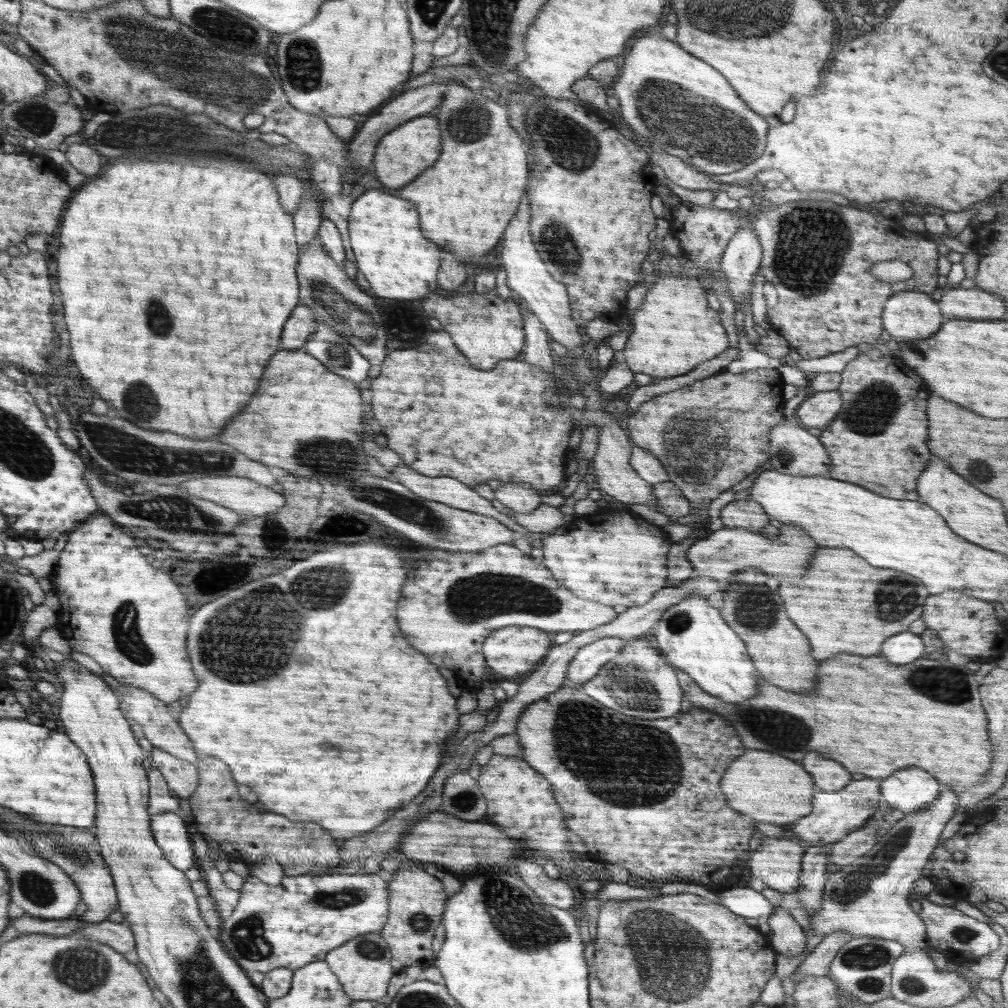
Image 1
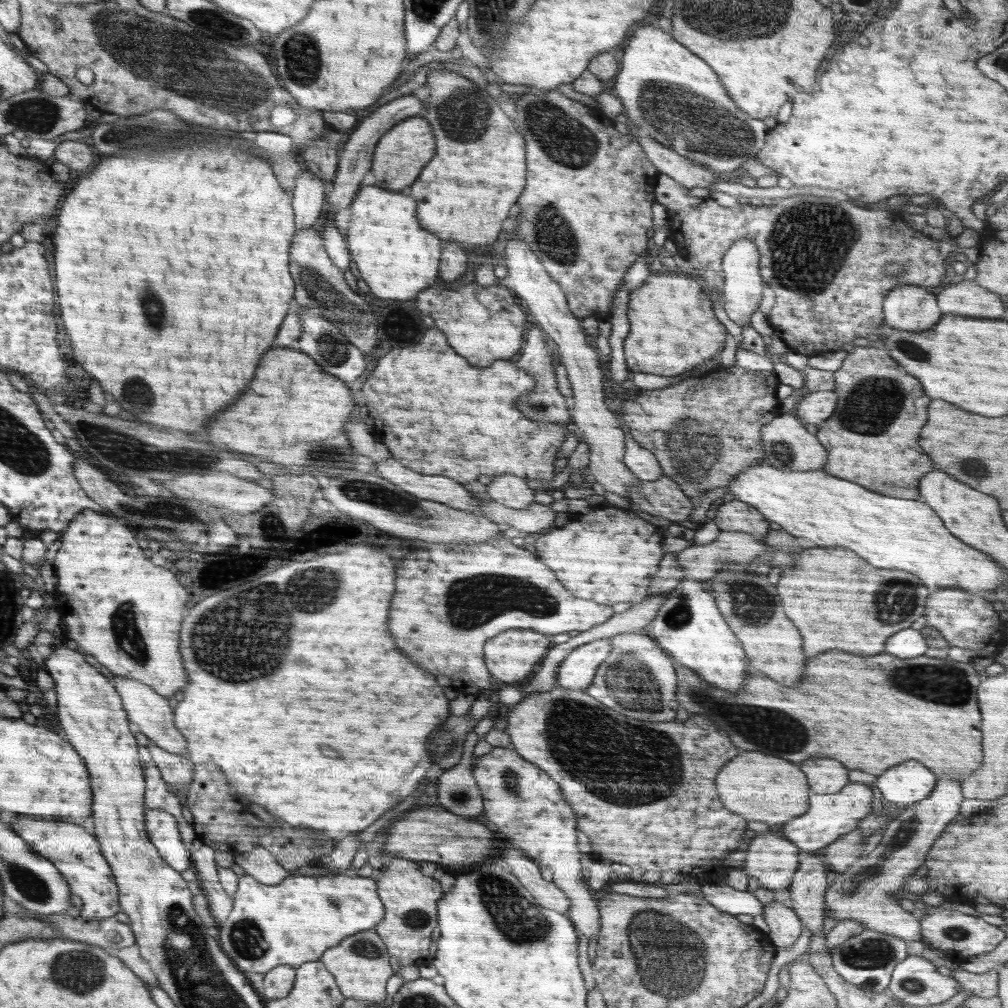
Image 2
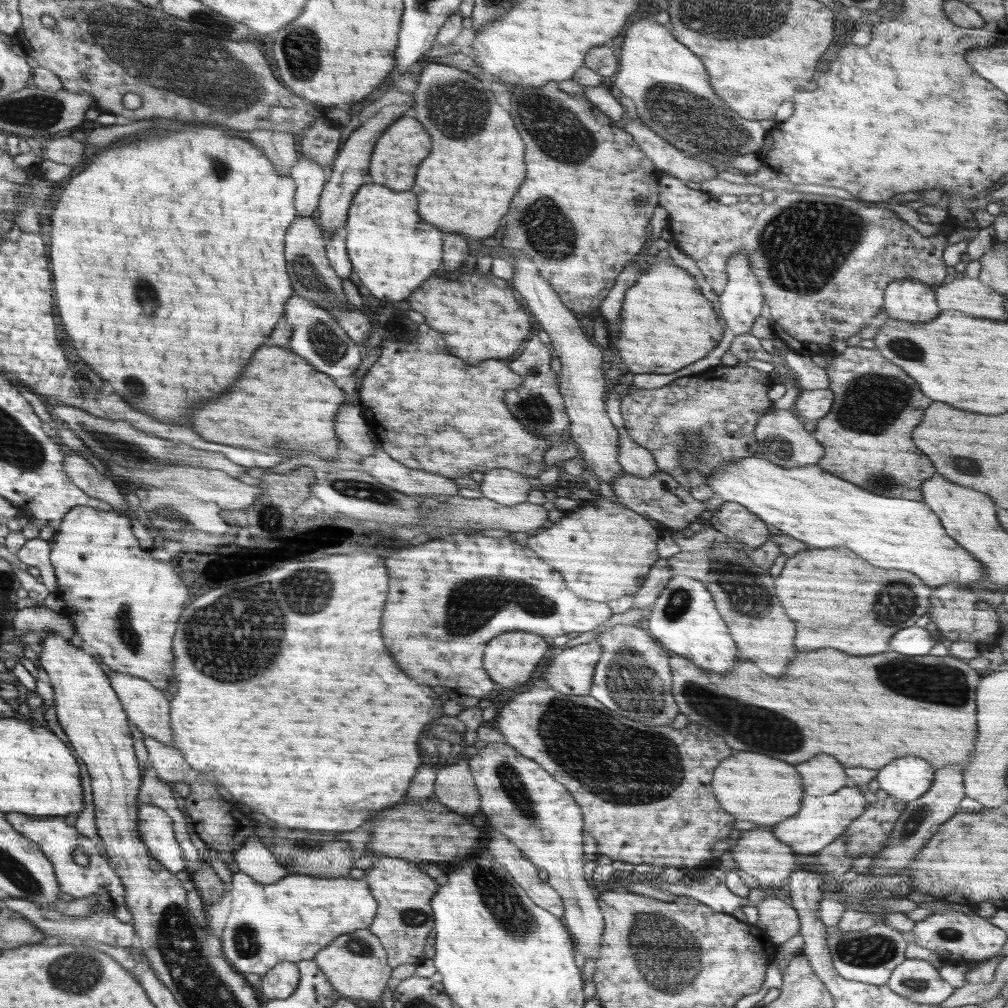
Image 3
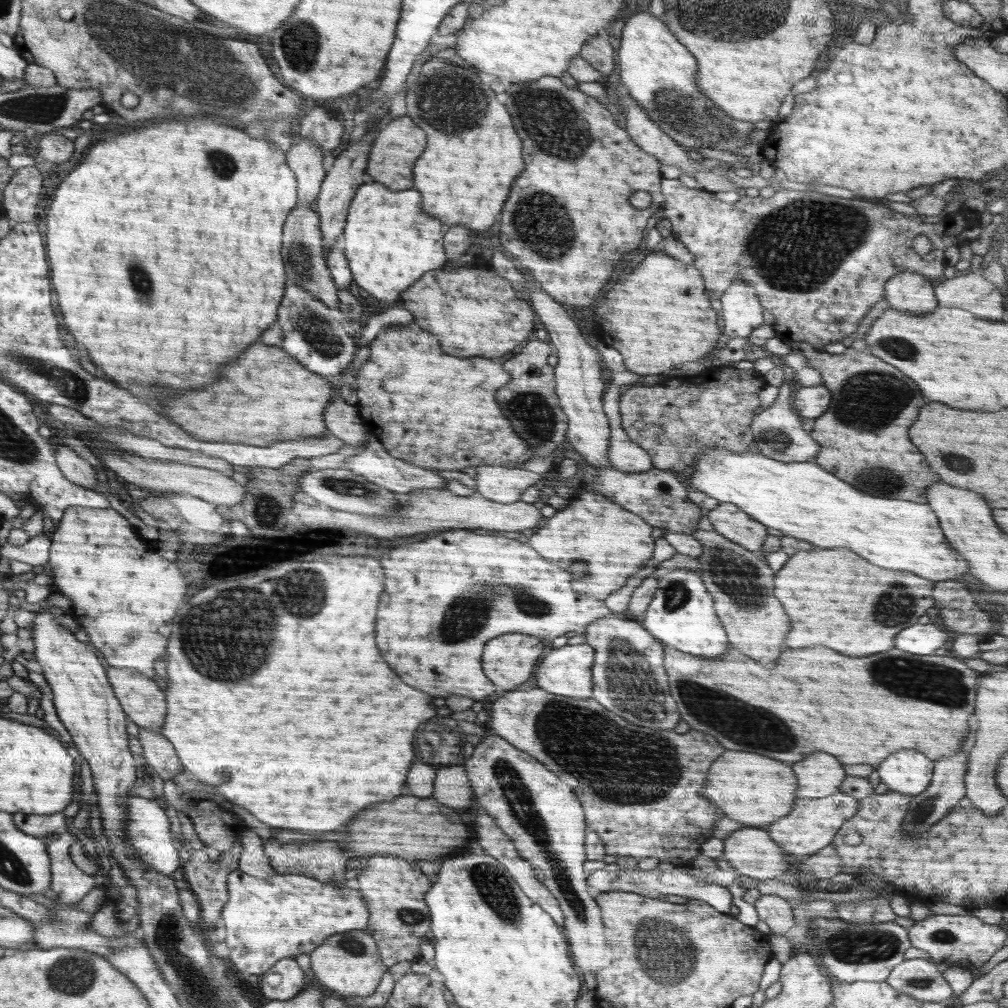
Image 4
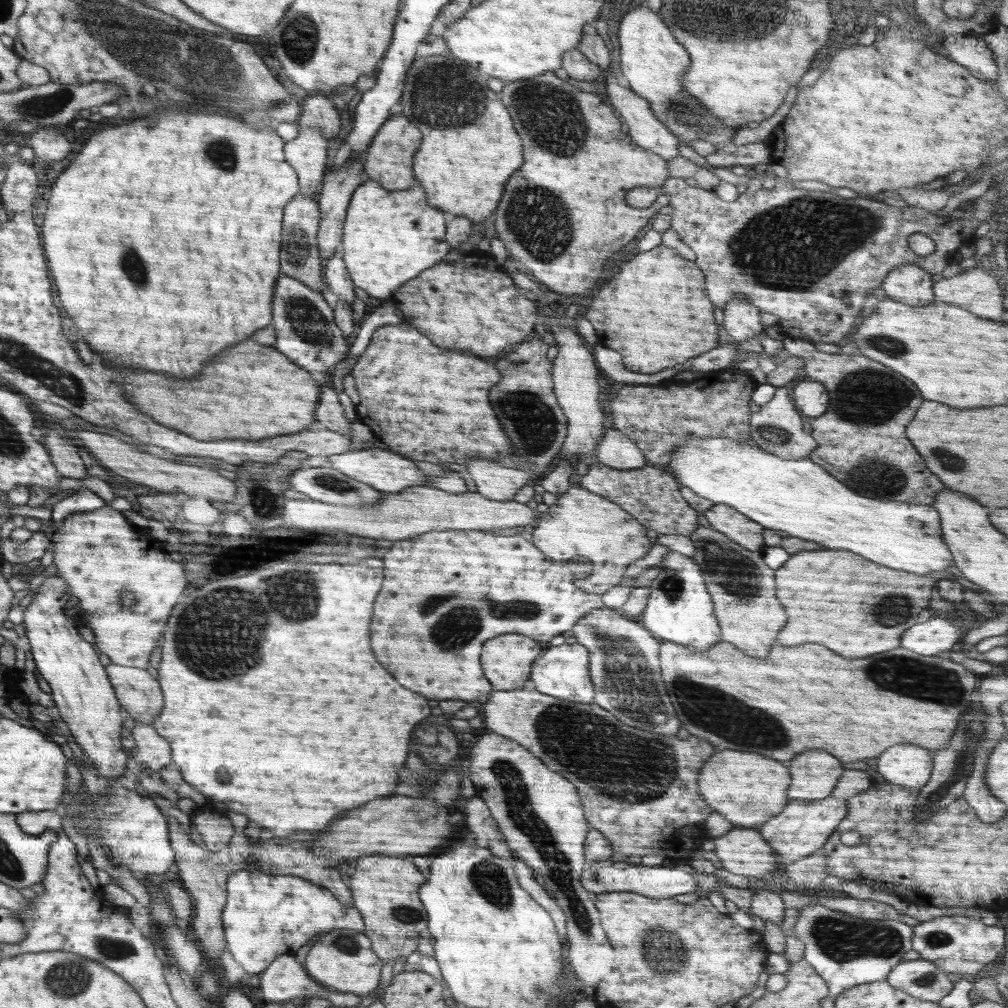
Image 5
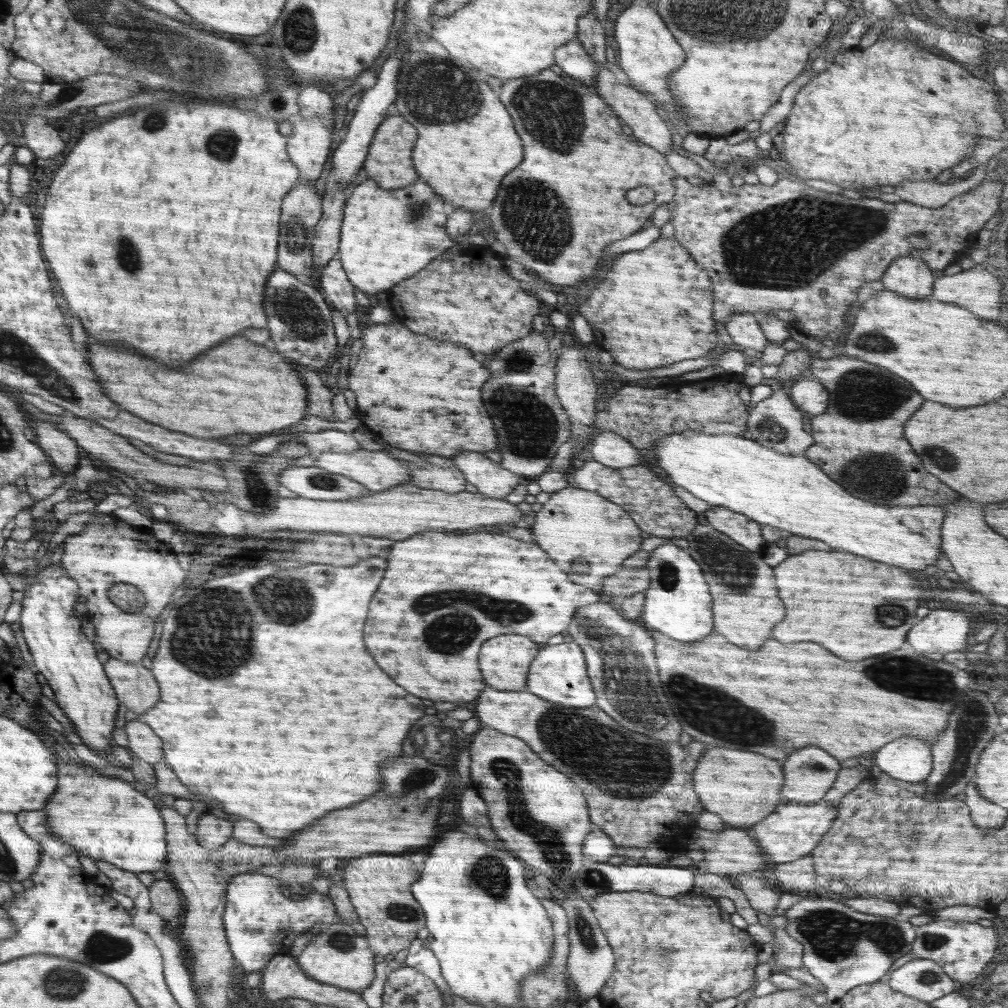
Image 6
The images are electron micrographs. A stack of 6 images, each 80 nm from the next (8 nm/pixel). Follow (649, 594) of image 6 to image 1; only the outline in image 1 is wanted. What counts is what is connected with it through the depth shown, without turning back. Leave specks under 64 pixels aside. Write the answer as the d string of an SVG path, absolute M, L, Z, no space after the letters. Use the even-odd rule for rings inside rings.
M691 594L689 598L668 607L662 620L654 626L656 642L675 669L683 670L704 691L724 702L744 702L756 694L758 674L746 654L744 642L724 622L719 609L708 604L708 598Z

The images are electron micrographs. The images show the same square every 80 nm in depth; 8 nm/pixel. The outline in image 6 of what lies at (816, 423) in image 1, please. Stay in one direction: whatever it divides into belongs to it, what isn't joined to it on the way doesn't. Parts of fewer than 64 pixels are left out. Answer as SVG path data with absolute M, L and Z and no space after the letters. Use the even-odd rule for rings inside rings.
M799 377L795 379L790 396L794 404L804 412L818 416L822 414L829 403L829 392L825 386L817 380Z

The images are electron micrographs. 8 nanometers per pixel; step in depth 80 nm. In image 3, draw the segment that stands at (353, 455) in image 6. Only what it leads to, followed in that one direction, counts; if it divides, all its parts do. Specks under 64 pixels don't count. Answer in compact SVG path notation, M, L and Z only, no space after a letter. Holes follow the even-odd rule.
M379 441L376 443L377 452L364 457L358 470L371 474L384 486L390 486L406 495L430 497L432 501L440 503L458 495L458 487L453 479L425 470L408 468L400 461L390 458Z

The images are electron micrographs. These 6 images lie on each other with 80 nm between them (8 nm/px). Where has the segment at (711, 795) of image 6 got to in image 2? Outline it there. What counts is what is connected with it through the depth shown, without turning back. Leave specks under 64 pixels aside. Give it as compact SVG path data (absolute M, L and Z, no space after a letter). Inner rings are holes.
M744 752L735 756L719 772L715 782L722 804L746 820L784 824L790 818L806 812L810 795L807 778L798 766L782 758L774 758L762 752Z

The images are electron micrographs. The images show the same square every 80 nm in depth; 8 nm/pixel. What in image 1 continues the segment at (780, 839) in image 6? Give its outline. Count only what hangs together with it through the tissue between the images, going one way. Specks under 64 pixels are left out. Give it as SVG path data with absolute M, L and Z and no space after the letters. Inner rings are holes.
M865 777L861 780L851 780L840 790L816 791L814 793L814 810L806 816L800 818L792 832L795 840L808 840L809 844L820 844L829 847L833 842L842 840L851 832L864 827L873 814L883 805L879 787L880 780Z

